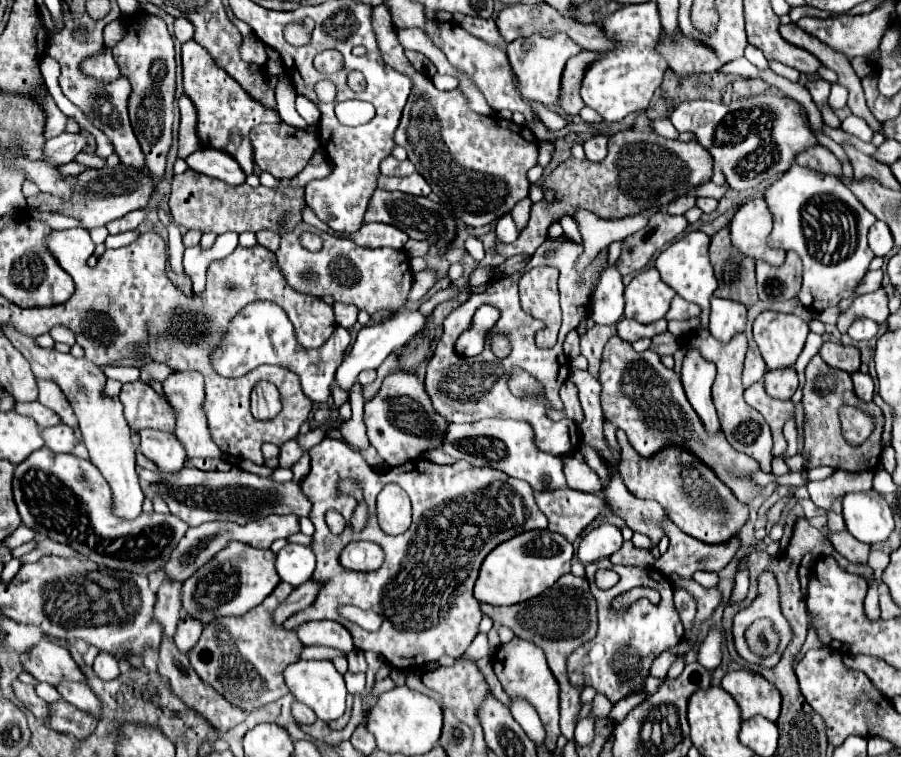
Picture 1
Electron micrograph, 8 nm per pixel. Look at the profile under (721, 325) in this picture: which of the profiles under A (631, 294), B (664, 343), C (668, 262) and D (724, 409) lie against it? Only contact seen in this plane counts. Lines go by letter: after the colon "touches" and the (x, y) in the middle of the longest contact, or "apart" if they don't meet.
A: apart
B: apart
C: touches (709, 311)
D: touches (720, 340)

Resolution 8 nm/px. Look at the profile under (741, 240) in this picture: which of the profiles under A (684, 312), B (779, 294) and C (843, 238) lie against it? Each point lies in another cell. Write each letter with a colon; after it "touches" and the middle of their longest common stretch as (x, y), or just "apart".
A: apart
B: touches (772, 264)
C: touches (772, 226)

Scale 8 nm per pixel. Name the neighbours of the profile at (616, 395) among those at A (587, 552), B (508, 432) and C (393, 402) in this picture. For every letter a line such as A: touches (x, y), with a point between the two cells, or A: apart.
A: apart
B: apart
C: apart

